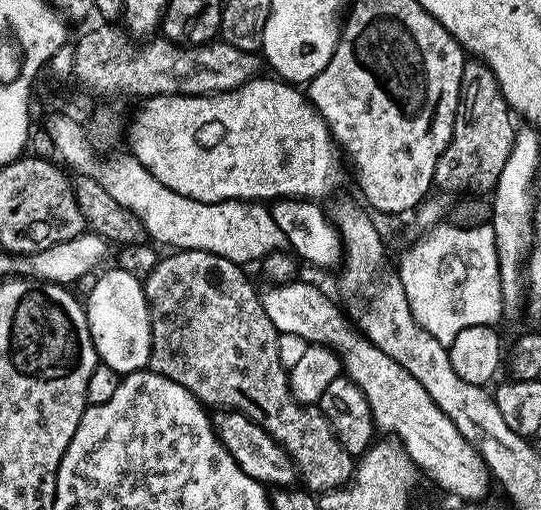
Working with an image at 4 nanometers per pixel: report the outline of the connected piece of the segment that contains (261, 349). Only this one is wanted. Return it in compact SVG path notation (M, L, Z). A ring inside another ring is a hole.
M175 249L173 252L167 254L170 254L167 258L166 255L159 257L155 267L152 268L151 274L144 279L146 299L148 300L148 312L150 313L150 331L152 332L149 369L160 376L164 376L168 380L172 380L176 384L180 384L188 392L192 392L192 396L207 408L218 406L214 408L238 410L244 416L251 418L256 424L260 424L260 428L264 428L264 432L268 432L268 436L276 439L284 448L284 452L288 452L288 456L294 461L294 469L297 477L307 491L325 492L328 490L336 490L339 486L345 486L346 483L354 477L354 467L356 465L355 455L348 453L340 444L340 440L336 440L336 436L332 432L328 420L322 415L317 405L303 406L302 403L296 401L292 396L292 392L290 391L290 376L287 368L280 360L278 330L272 324L272 320L268 320L268 312L264 312L264 304L262 303L259 291L257 289L254 291L254 286L250 283L249 276L242 271L245 269L243 269L239 263L228 260L224 256L216 256L212 252L204 252L203 250Z

